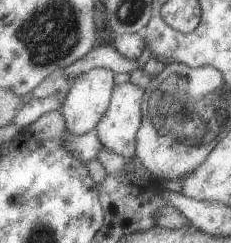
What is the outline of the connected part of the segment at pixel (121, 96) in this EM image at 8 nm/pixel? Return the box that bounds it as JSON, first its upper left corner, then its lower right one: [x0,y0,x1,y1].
[97,83,145,161]

